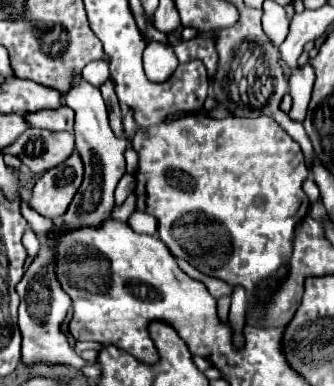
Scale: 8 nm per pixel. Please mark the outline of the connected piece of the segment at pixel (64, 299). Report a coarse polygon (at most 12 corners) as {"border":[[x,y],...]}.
{"border":[[43,241],[17,287],[21,361],[87,361],[61,333],[71,297]]}

